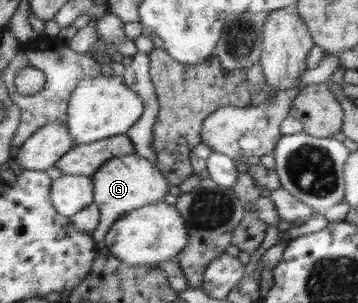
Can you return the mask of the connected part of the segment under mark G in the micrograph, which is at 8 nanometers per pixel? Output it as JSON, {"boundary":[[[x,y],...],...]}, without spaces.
{"boundary":[[[128,154],[110,158],[101,165],[95,174],[92,174],[94,189],[93,203],[97,204],[100,211],[100,222],[95,231],[90,234],[97,246],[101,246],[111,226],[123,218],[125,214],[133,212],[155,202],[163,202],[169,193],[168,182],[164,174],[138,154]]]}

